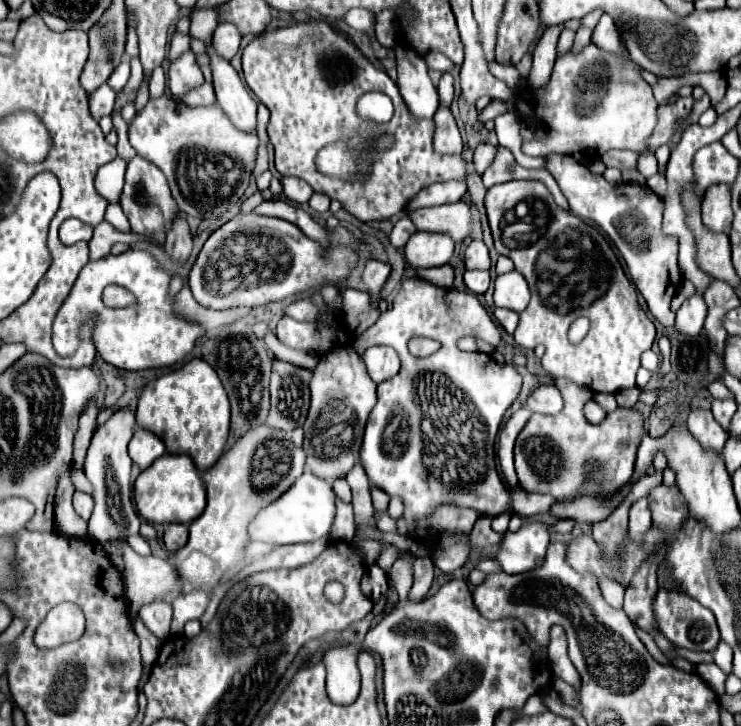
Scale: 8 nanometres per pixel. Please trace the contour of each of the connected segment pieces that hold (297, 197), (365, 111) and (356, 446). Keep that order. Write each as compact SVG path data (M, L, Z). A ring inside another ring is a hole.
M281 178L281 184L283 184L283 194L293 202L303 204L309 202L309 198L313 196L311 186L307 186L307 182L299 178Z
M367 92L357 102L357 114L363 120L375 122L375 124L383 124L383 122L391 120L391 116L393 116L393 104L391 104L391 100L385 94ZM381 114L385 114L385 118L381 118Z
M351 346L335 348L319 360L311 380L311 408L303 426L303 450L307 452L305 466L317 478L345 478L347 472L355 466L363 442L367 416L377 402L375 388L377 384L369 378L365 364Z

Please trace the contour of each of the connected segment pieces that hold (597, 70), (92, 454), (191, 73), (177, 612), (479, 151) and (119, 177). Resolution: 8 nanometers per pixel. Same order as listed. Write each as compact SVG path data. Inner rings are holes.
M595 44L585 46L579 54L567 52L565 56L559 56L547 86L533 94L521 94L535 104L537 120L547 124L545 140L523 142L523 154L549 156L553 152L581 152L585 156L601 156L611 148L633 152L645 150L645 140L657 122L657 102L651 86L635 68L635 62L615 58L609 52L599 50Z
M127 408L115 410L113 416L95 430L91 446L85 456L85 476L93 486L93 514L89 520L91 540L119 540L139 534L139 516L132 500L132 483L130 480L133 462L127 454L127 444L135 432L135 414Z
M193 52L183 54L177 62L171 64L169 74L167 74L167 84L169 84L169 90L175 98L181 98L191 88L203 84L203 74L195 62Z
M191 590L187 594L179 594L173 600L173 622L171 636L183 636L183 624L189 620L199 620L209 604L209 594L203 590Z
M479 144L475 148L475 172L477 174L483 174L485 172L485 168L493 162L495 152L497 152L497 148L491 146L491 144Z
M117 156L115 160L99 168L95 178L95 188L103 198L107 198L107 202L119 202L119 196L123 190L125 166L127 162L121 156Z

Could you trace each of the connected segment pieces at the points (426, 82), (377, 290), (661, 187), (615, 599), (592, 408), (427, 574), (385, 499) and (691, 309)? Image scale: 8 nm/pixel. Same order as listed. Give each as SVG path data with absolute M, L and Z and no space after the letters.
M397 46L397 86L413 118L433 118L437 112L437 90L427 74L425 60L413 50Z
M367 260L361 278L363 278L365 286L367 286L367 292L369 292L373 304L377 304L377 302L381 300L381 290L383 290L383 286L385 286L389 274L391 274L391 266L389 266L387 262Z
M655 174L655 176L651 176L651 178L647 180L647 186L649 186L657 196L663 196L667 182L665 182L665 178L663 178L661 174Z
M603 578L603 582L599 582L601 594L603 598L613 606L613 608L621 608L623 606L623 592L625 588L617 582L611 582L611 578Z
M589 400L589 402L585 404L585 418L587 418L591 424L601 424L601 422L605 420L605 416L607 416L607 412L605 412L595 400Z
M413 556L411 564L413 564L413 588L411 588L409 596L413 600L423 600L433 582L433 560Z
M376 486L371 487L371 498L373 507L378 512L383 512L388 508L390 497Z
M693 294L689 300L685 300L681 304L681 308L677 310L677 322L675 328L681 334L687 336L697 336L703 330L703 322L707 318L707 304L705 298L701 294Z

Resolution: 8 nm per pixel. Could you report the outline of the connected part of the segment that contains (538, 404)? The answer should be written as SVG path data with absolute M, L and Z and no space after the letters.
M545 384L527 398L525 408L539 414L559 414L559 410L563 410L563 398L553 384Z

